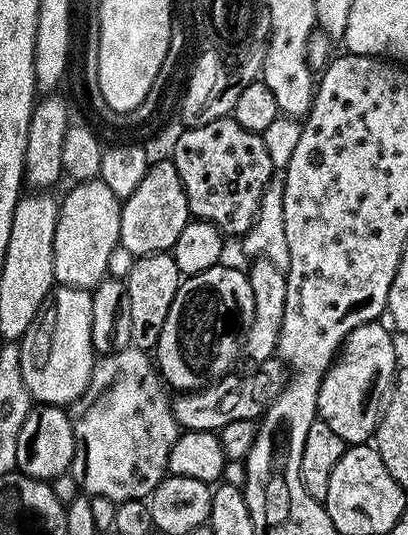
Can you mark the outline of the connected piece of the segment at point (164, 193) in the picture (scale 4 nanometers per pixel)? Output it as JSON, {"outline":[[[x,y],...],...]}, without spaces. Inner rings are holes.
{"outline":[[[154,160],[141,182],[129,197],[121,203],[119,223],[120,244],[131,251],[134,258],[146,257],[148,253],[164,253],[172,250],[179,239],[179,231],[191,220],[187,195],[172,160]]]}

